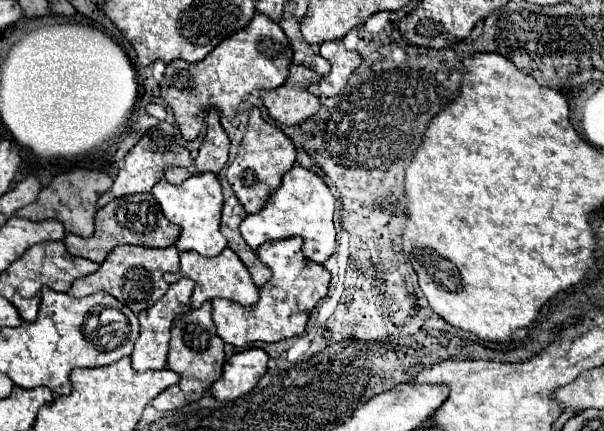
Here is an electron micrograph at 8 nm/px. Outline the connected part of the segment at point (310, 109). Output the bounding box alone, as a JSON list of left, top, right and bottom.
[262,64,318,124]

